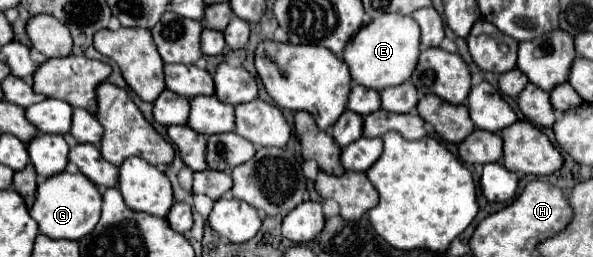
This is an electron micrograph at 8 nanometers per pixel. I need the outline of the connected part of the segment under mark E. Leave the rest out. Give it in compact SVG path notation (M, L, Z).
M378 16L346 44L344 62L350 68L352 80L372 90L384 90L408 82L420 54L420 28L410 16Z

